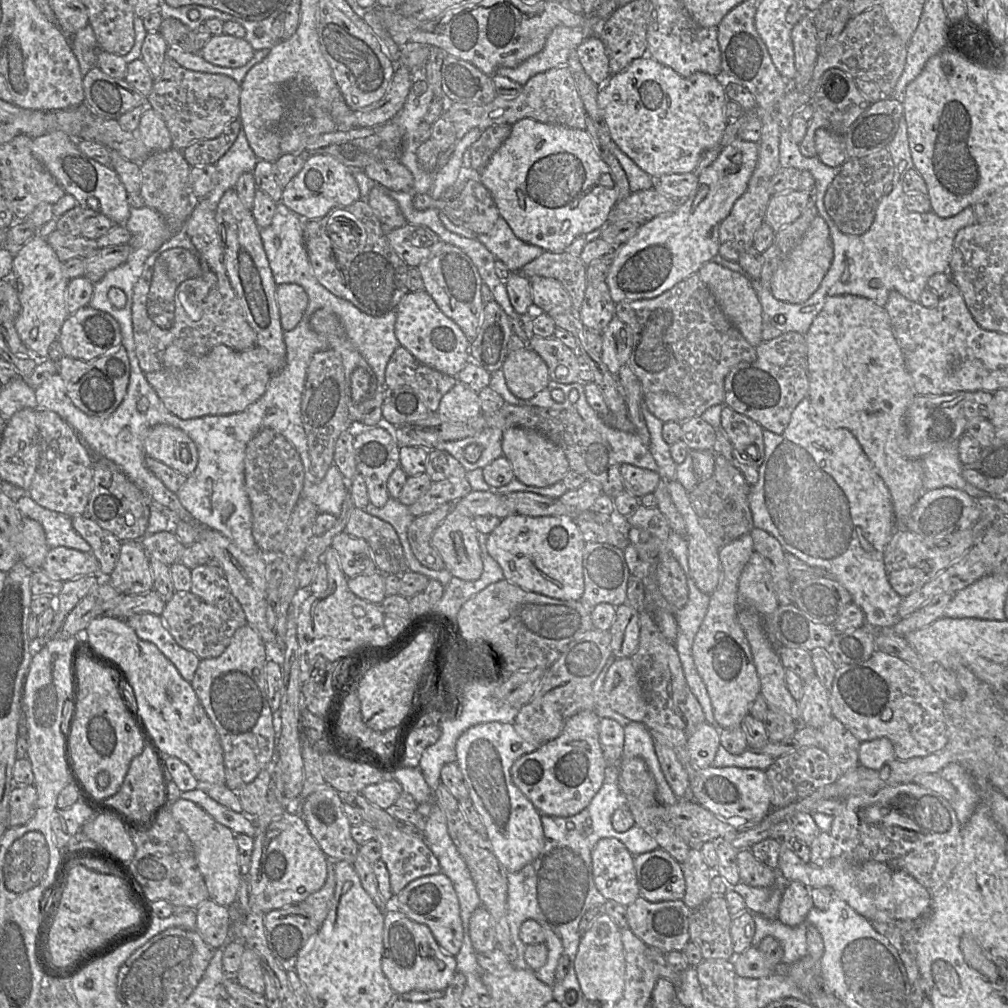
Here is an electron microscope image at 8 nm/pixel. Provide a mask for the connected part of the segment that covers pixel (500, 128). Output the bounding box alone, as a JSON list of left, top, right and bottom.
[470,124,512,173]

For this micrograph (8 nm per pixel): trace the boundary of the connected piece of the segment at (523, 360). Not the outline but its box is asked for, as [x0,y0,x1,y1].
[501,347,549,399]

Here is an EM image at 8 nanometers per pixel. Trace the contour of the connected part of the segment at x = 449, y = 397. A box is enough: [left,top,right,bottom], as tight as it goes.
[437,382,482,423]

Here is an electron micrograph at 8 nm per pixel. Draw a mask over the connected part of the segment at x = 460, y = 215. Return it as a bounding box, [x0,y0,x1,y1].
[433,180,500,235]

